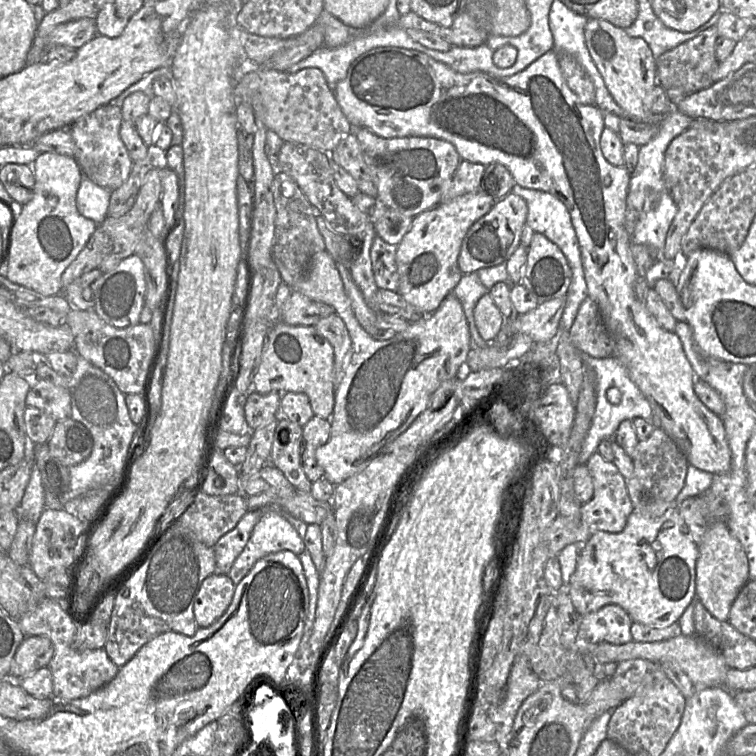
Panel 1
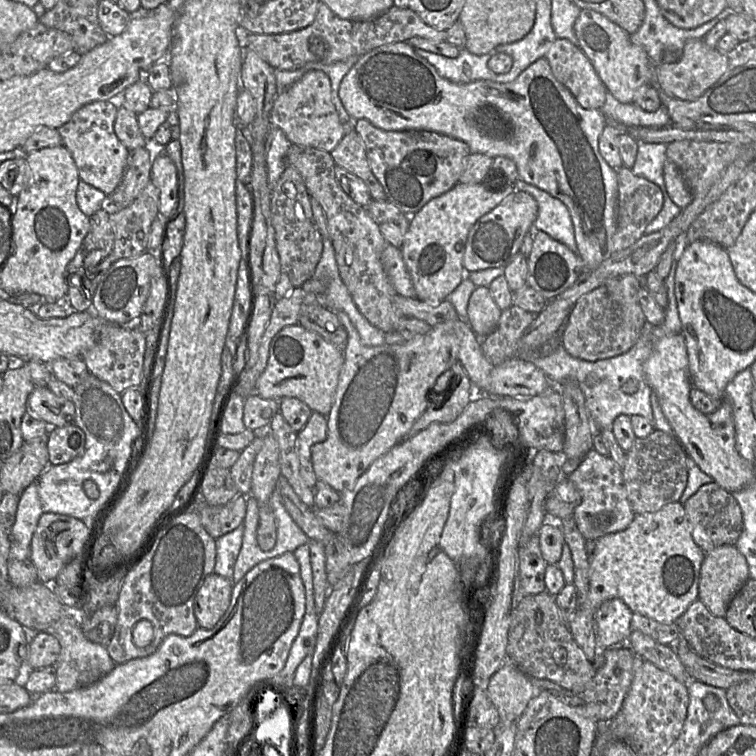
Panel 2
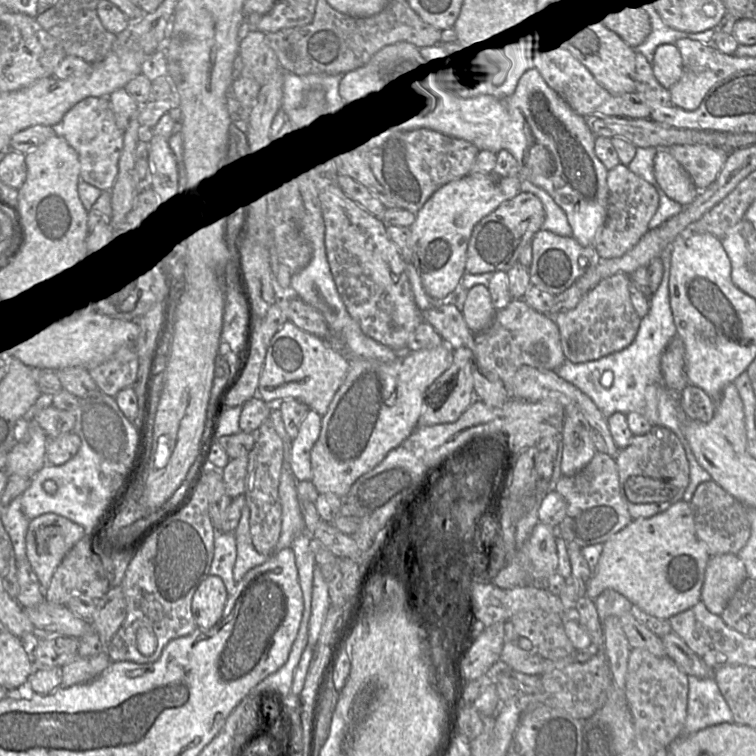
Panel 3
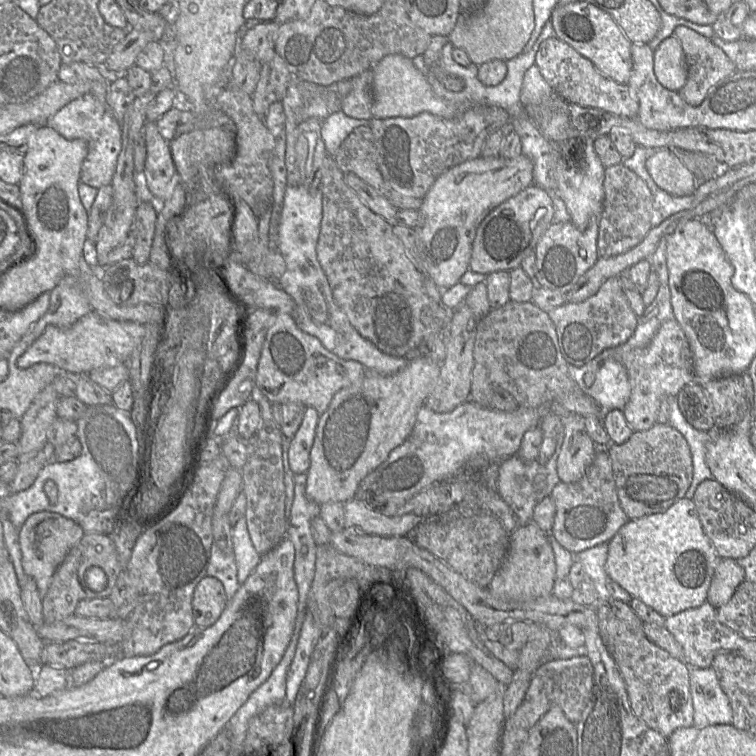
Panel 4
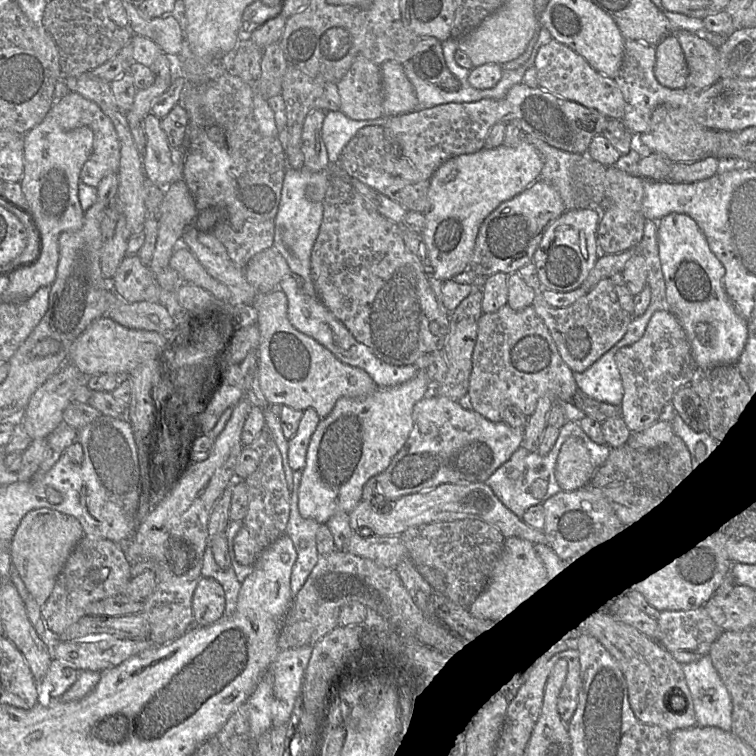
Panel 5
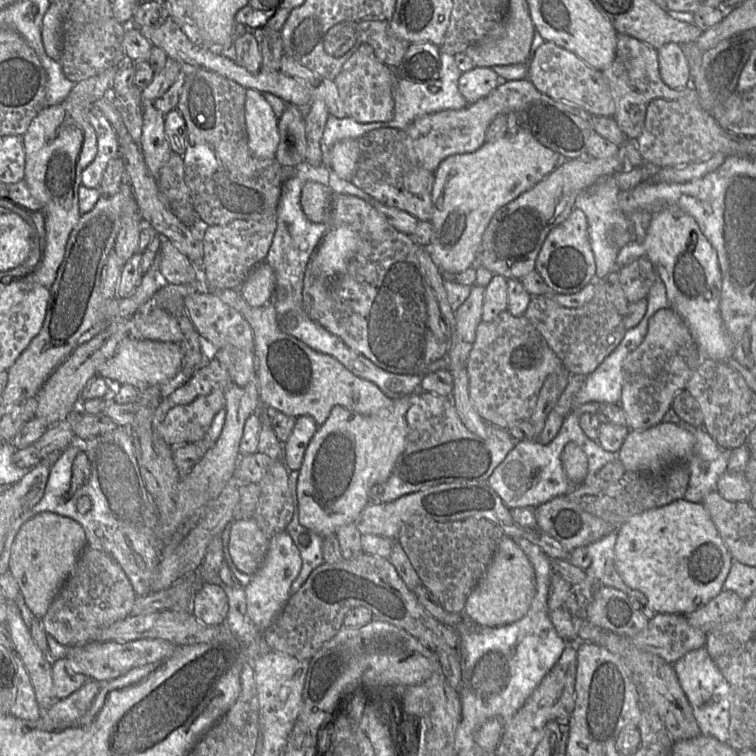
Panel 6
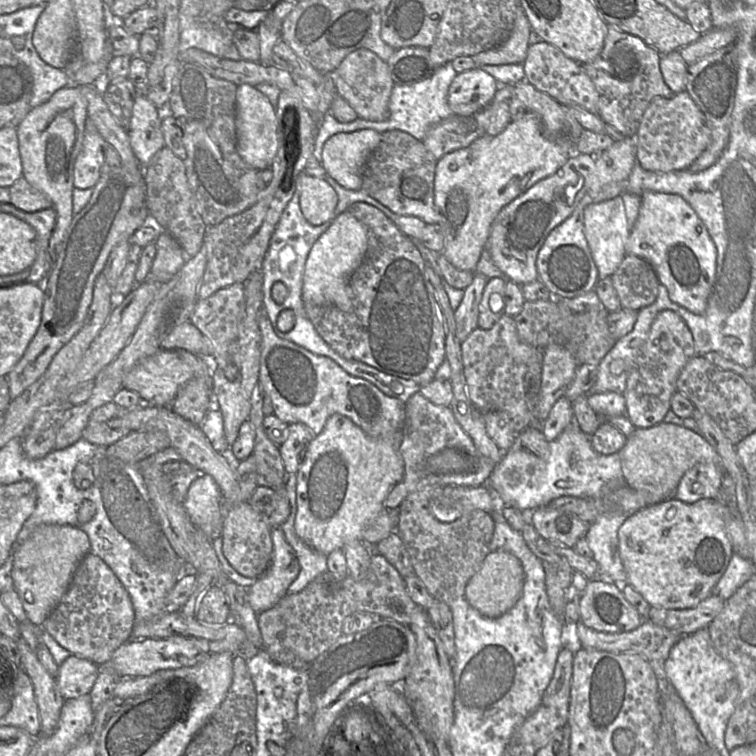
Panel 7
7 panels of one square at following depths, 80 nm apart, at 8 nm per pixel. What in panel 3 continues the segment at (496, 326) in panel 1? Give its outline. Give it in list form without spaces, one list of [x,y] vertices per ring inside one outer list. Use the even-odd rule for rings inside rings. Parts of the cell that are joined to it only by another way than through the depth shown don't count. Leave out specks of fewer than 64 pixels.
[[[478,284],[469,289],[462,314],[474,334],[486,330],[491,325],[496,312],[488,286]]]

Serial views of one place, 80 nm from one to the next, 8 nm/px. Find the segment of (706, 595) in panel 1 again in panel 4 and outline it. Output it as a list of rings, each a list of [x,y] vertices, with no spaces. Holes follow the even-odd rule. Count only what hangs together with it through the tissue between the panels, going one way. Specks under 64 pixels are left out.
[[[721,558],[707,592],[707,602],[717,610],[728,603],[744,580],[744,569],[737,564],[736,560]]]

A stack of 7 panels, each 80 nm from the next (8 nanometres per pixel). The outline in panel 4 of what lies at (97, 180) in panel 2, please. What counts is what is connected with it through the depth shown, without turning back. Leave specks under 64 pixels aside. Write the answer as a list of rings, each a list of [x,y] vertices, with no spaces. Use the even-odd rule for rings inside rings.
[[[86,94],[65,105],[45,124],[68,140],[86,141],[88,152],[81,167],[81,182],[96,189],[112,183],[122,148],[122,130],[108,106],[104,106],[95,96]]]

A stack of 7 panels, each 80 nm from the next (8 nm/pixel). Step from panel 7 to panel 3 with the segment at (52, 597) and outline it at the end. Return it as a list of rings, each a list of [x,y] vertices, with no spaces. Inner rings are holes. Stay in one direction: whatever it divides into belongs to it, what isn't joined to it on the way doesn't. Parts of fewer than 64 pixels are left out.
[[[45,513],[30,520],[26,534],[26,556],[43,591],[50,586],[53,574],[63,558],[84,535],[83,526],[55,513]]]

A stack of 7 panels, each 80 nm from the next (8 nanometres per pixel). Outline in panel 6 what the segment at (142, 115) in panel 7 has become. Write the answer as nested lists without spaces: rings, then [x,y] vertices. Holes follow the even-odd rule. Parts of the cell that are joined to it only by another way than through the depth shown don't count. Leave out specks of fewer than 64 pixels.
[[[145,103],[143,107],[142,138],[139,148],[149,172],[154,177],[173,153],[164,131],[164,114],[157,110],[153,103]]]

